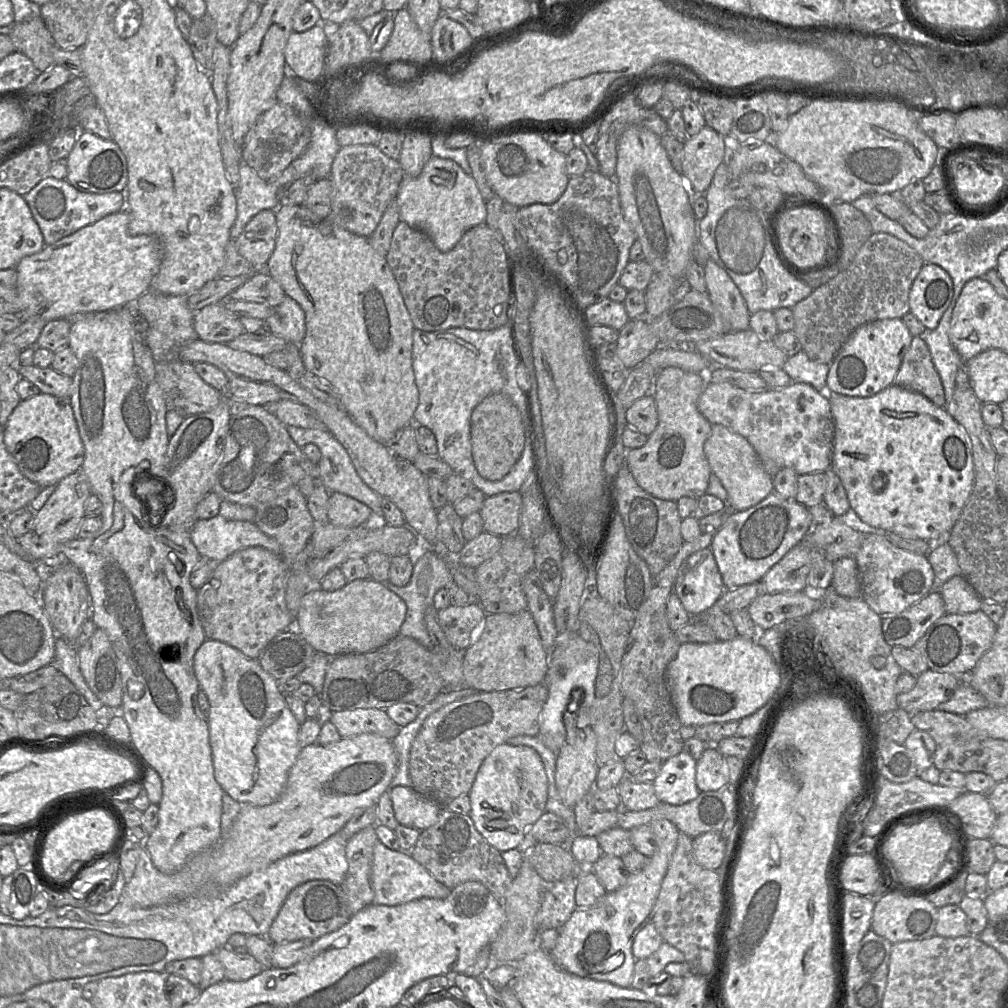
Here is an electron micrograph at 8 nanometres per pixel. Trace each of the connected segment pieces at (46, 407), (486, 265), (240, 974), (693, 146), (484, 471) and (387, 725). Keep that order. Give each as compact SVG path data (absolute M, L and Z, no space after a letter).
M39 393L20 401L4 427L4 444L20 472L42 488L81 471L85 448L69 399Z
M400 221L386 261L415 329L434 332L455 327L472 330L509 327L514 279L506 250L486 223L470 228L450 251L441 252L425 233Z
M221 947L213 954L224 967L225 980L241 982L258 975L262 965L250 954L234 953L229 947Z
M707 125L684 143L682 171L692 183L696 193L705 193L709 188L717 167L725 158L725 148L729 148L728 137L721 136Z
M503 394L484 398L470 418L472 458L479 475L489 481L502 480L520 458L525 445L525 429L517 407Z
M357 708L333 712L330 718L341 738L348 738L363 733L372 733L393 740L400 727L384 709Z

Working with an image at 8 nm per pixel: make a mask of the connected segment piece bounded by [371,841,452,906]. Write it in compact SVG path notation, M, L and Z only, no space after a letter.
M380 841L373 849L371 884L374 890L373 904L384 906L397 906L421 898L445 899L452 890L416 862L410 852L391 850Z

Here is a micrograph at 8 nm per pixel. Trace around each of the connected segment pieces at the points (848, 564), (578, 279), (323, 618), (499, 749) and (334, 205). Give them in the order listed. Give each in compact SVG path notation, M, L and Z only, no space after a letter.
M842 557L834 562L831 586L837 594L843 597L862 596L860 572L853 557Z
M590 169L580 176L570 177L565 192L555 203L520 207L518 220L530 249L529 262L535 264L537 275L560 284L584 310L607 298L612 288L619 283L622 272L630 262L630 248L637 239L624 217L615 180Z
M372 578L347 582L335 591L325 591L316 585L300 600L295 628L316 653L329 657L367 653L380 648L399 635L406 611L406 604L398 595Z
M500 744L481 763L467 796L470 802L469 816L485 840L500 852L515 849L522 842L527 830L546 811L548 780L543 762L538 753L530 747Z
M349 145L349 146L344 146L339 149L337 152L334 161L332 163L332 169L330 173L330 179L333 185L333 199L331 201L331 212L328 217L325 219L330 219L333 223L337 224L341 228L352 232L356 235L363 236L363 237L369 237L372 232L376 229L385 209L388 207L388 205L395 200L398 187L400 182L402 181L404 177L404 172L403 169L401 168L399 162L397 160L393 160L383 154L376 145Z

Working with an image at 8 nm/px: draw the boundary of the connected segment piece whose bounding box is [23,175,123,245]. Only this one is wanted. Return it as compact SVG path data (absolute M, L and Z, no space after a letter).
M50 175L43 178L23 197L41 230L45 245L53 244L84 226L120 211L123 207L121 192L84 192L72 186L66 179L56 179Z

